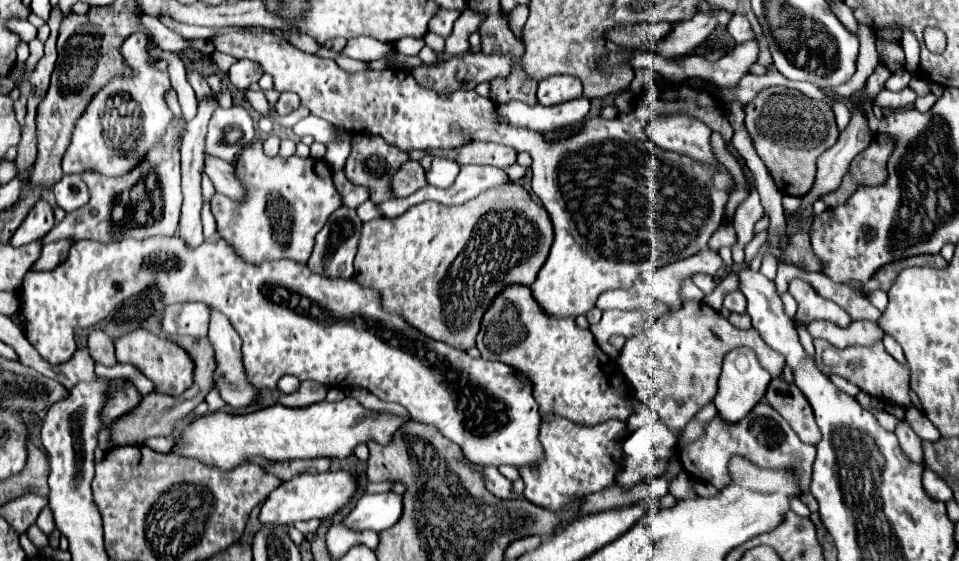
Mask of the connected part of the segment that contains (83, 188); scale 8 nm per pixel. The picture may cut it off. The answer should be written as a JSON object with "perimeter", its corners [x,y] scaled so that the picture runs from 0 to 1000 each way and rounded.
{"perimeter":[[[82,310],[66,314],[55,332],[55,346],[57,346],[59,367],[64,367],[68,378],[82,374],[93,360],[93,335]]]}

